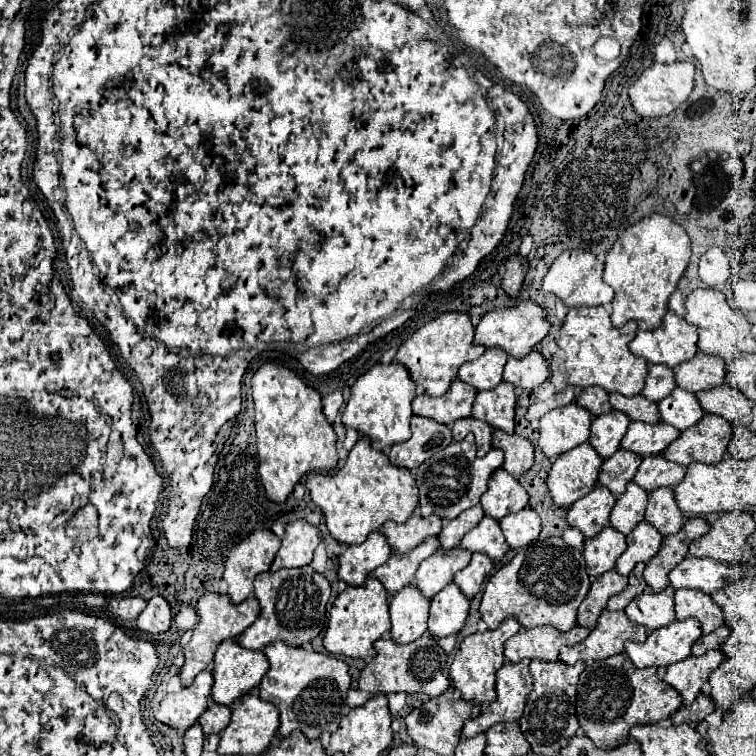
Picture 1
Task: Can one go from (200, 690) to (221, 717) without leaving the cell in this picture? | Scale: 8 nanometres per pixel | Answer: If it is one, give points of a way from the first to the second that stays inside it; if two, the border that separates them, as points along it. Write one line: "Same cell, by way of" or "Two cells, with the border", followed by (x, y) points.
Two cells, with the border (197, 723), (197, 721), (200, 719), (200, 716), (208, 709), (209, 703), (212, 700)

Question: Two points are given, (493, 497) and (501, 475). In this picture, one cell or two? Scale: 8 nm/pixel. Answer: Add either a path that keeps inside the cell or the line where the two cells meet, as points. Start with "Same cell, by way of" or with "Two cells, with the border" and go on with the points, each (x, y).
Same cell, by way of (501, 488)

